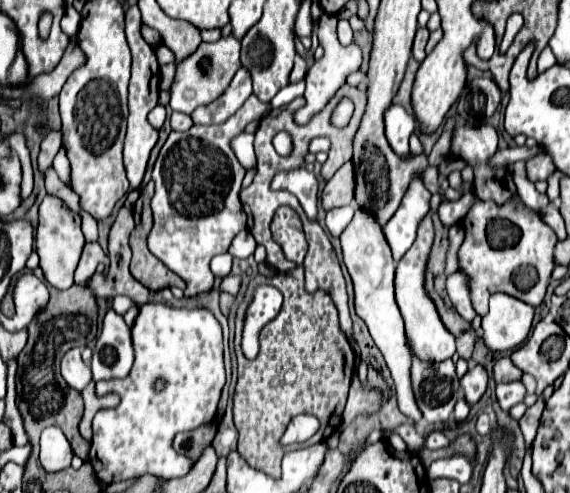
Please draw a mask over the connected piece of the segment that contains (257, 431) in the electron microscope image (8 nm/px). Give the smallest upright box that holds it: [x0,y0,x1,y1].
[234,265,356,477]

